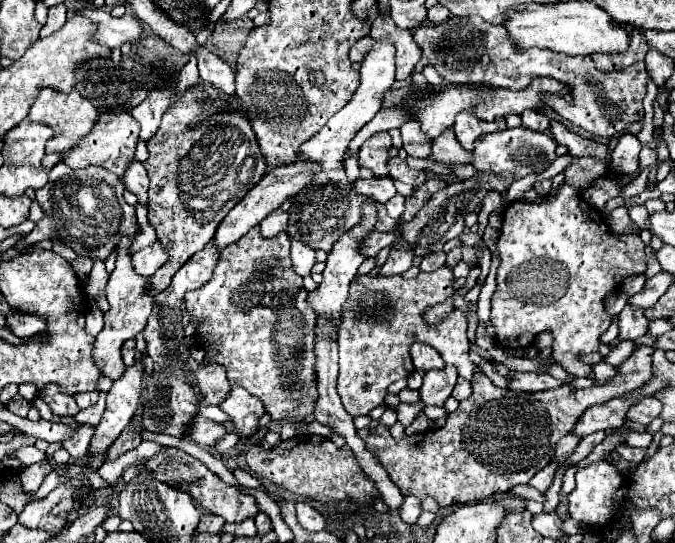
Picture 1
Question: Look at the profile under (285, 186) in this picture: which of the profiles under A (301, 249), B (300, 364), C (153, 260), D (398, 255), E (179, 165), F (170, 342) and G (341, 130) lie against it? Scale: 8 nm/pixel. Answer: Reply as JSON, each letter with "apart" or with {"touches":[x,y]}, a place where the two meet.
{"A":"apart","B":{"touches":[240,237]},"C":"apart","D":"apart","E":{"touches":[237,203]},"F":{"touches":[216,245]},"G":{"touches":[311,178]}}

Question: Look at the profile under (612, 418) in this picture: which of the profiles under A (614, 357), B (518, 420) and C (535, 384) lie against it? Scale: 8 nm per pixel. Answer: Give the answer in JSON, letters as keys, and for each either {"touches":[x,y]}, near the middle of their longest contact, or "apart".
{"A":"apart","B":{"touches":[592,405]},"C":"apart"}

